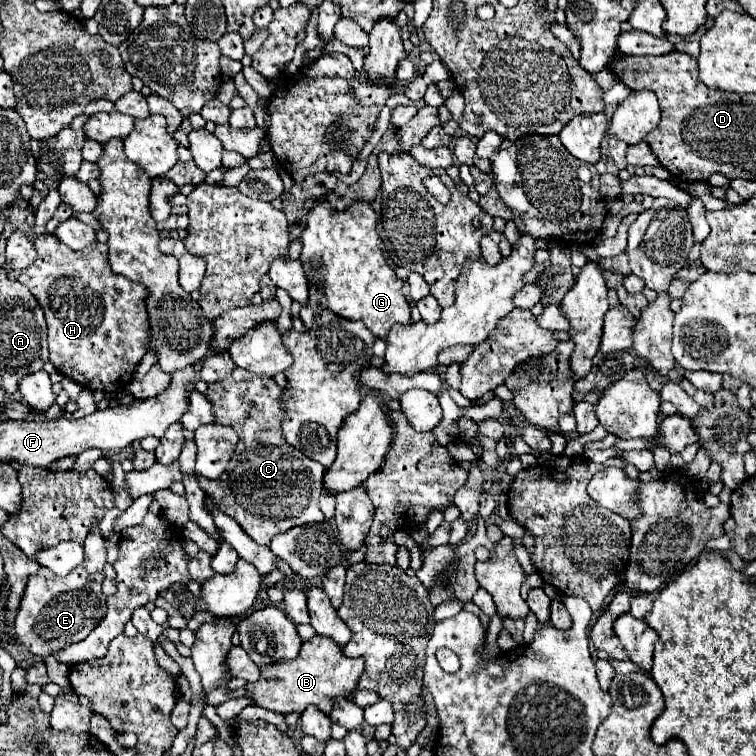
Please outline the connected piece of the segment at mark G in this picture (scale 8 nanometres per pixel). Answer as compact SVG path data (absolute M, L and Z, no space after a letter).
M328 202L316 204L308 212L300 240L304 244L300 260L310 286L308 302L300 314L304 326L310 326L318 308L330 308L348 320L362 320L378 338L386 338L396 322L410 324L410 304L402 294L404 282L384 258L384 244L376 232L376 214L368 202L356 202L346 210L332 210Z

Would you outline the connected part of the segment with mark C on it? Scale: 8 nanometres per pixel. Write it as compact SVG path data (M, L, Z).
M234 368L230 376L208 384L208 394L206 394L206 398L214 406L212 408L216 416L214 422L232 426L238 432L240 442L236 446L236 464L228 466L218 480L198 478L198 484L206 492L206 496L216 504L216 508L232 516L242 526L242 530L258 544L270 544L270 540L276 534L284 534L294 526L324 520L324 514L318 506L318 498L324 490L324 466L310 460L308 456L304 456L300 450L292 448L284 440L282 428L280 428L284 418L282 394L284 390L272 378L256 376L252 372L244 372L242 368Z

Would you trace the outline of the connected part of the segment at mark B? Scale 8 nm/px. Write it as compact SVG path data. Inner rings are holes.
M314 636L302 644L296 660L284 660L262 668L262 678L254 684L246 684L248 696L262 708L274 710L280 714L304 712L308 706L320 708L324 714L330 714L334 708L334 698L354 700L358 688L360 672L364 670L364 658L348 658L342 654L342 648L324 636Z

